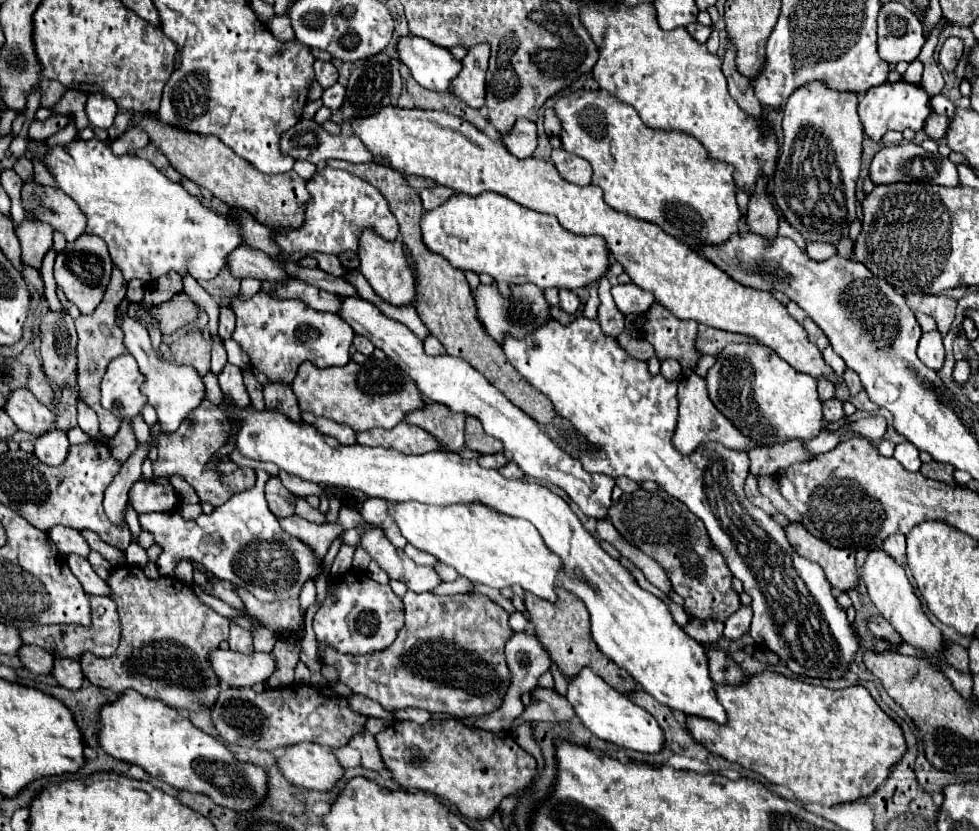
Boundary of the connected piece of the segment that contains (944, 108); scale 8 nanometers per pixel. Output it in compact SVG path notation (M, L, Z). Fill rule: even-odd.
M942 94L936 95L929 100L931 108L938 114L951 119L954 116L954 104Z

